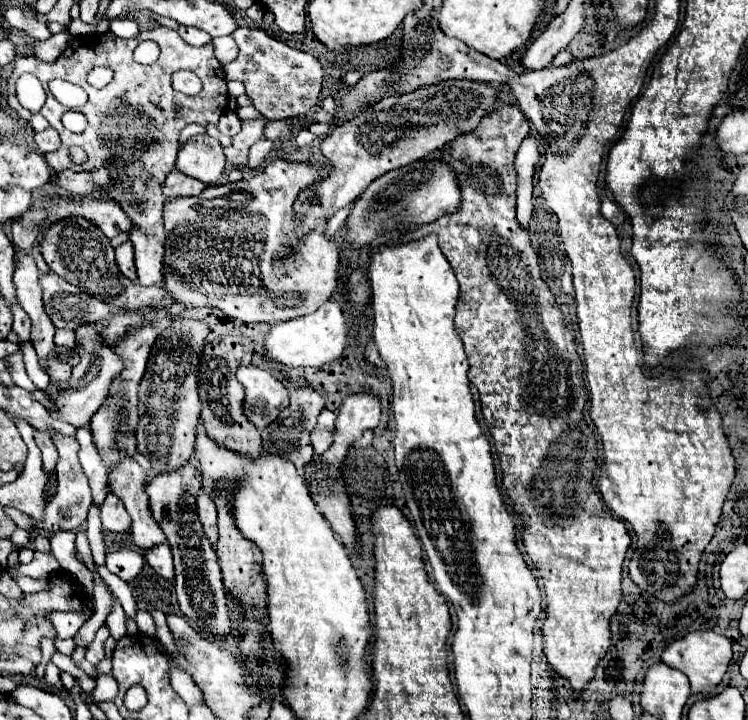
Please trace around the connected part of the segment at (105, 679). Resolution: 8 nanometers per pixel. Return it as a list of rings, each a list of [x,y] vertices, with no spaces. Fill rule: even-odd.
[[[108,673],[108,675],[100,675],[96,679],[96,689],[92,691],[92,701],[94,703],[102,703],[102,701],[112,701],[118,693],[118,683],[116,679]]]

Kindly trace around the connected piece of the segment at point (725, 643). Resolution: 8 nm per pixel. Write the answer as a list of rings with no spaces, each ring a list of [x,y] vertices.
[[[700,629],[694,633],[688,633],[672,643],[668,643],[668,647],[662,653],[662,661],[674,669],[680,669],[682,673],[686,673],[686,677],[690,679],[692,685],[692,693],[710,693],[714,691],[714,687],[722,681],[728,663],[732,659],[732,645],[724,635],[714,633],[712,629]]]

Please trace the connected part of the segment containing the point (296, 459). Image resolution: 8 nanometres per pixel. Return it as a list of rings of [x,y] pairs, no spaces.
[[[306,445],[306,447],[302,447],[302,449],[296,449],[296,451],[292,451],[290,455],[288,455],[288,459],[298,467],[298,469],[302,469],[310,459],[312,459],[312,455],[314,455],[314,451],[312,451],[312,447],[310,445]]]

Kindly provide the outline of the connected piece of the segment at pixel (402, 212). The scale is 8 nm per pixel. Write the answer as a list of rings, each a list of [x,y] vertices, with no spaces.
[[[432,155],[432,157],[426,157],[426,159],[414,161],[412,165],[394,169],[394,171],[378,177],[376,181],[372,181],[368,185],[368,189],[352,203],[348,225],[346,225],[346,231],[342,233],[342,237],[352,247],[366,247],[370,241],[374,241],[382,233],[380,231],[382,227],[400,229],[400,227],[410,227],[412,223],[414,225],[432,223],[446,213],[456,213],[460,209],[460,203],[462,203],[462,191],[460,191],[460,183],[458,183],[458,173],[440,155]]]

